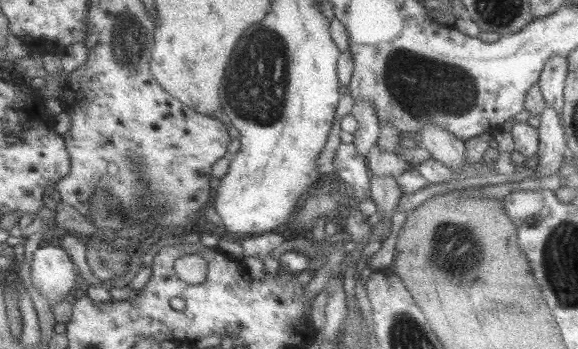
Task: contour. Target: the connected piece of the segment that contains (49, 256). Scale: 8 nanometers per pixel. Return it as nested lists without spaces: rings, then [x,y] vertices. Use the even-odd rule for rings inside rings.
[[[61,245],[38,247],[33,254],[31,264],[31,279],[34,289],[45,298],[52,309],[56,304],[64,300],[70,299],[70,292],[74,290],[76,282],[78,282],[78,268],[72,260],[72,256],[68,254],[69,250],[64,250]]]

